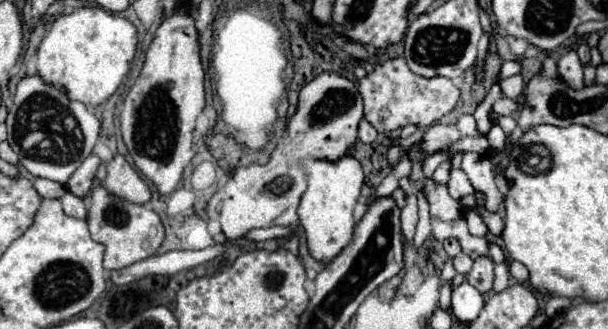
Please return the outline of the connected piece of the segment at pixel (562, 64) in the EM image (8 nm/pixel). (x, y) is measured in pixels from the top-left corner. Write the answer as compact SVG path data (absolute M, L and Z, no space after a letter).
M575 51L557 59L557 73L565 79L565 83L571 89L575 89L575 91L583 89L583 67L581 67Z

